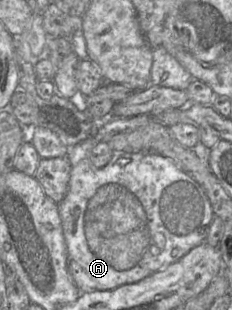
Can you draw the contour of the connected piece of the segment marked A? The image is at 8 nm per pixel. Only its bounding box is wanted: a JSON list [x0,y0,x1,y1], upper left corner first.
[58,115,214,293]

